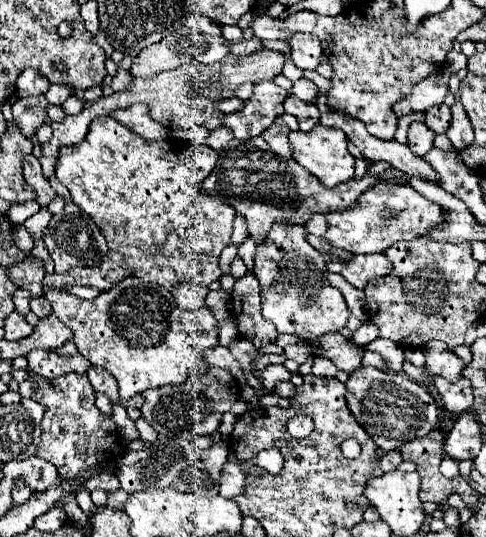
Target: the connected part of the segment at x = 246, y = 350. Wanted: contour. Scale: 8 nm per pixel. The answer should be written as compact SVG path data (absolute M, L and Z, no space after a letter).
M237 338L237 342L233 342L231 346L229 346L229 350L231 350L231 354L233 354L233 358L241 364L241 368L243 368L243 374L245 374L245 378L247 378L247 384L249 386L253 386L253 388L261 388L261 380L253 374L253 360L255 360L255 348L253 348L253 344L249 342L249 340L245 340L245 338Z

